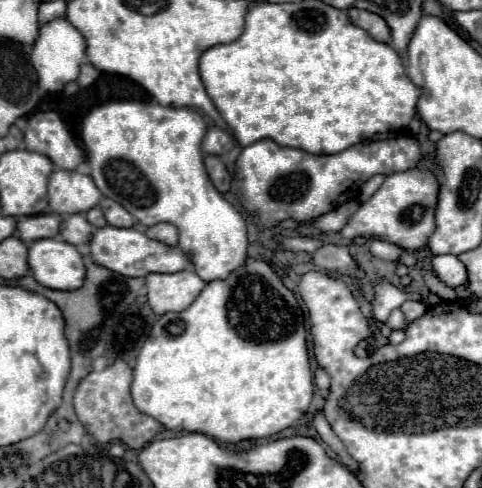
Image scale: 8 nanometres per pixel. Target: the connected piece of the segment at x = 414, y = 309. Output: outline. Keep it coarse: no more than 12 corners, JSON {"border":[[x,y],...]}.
{"border":[[405,301],[401,311],[405,313],[407,323],[427,311],[421,301]]}

